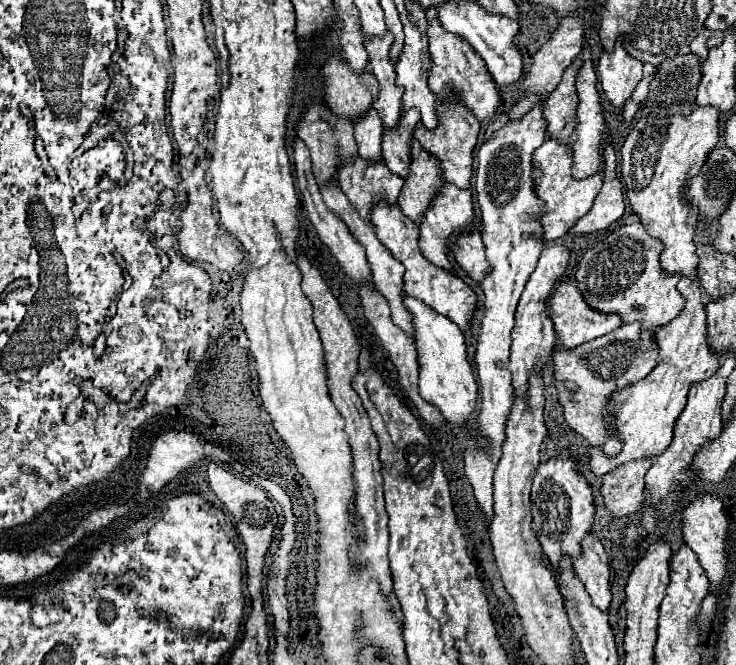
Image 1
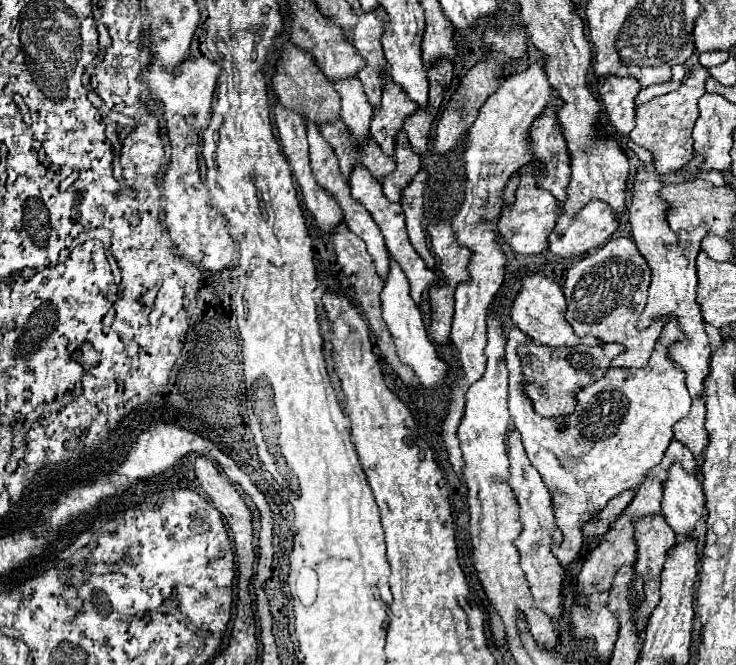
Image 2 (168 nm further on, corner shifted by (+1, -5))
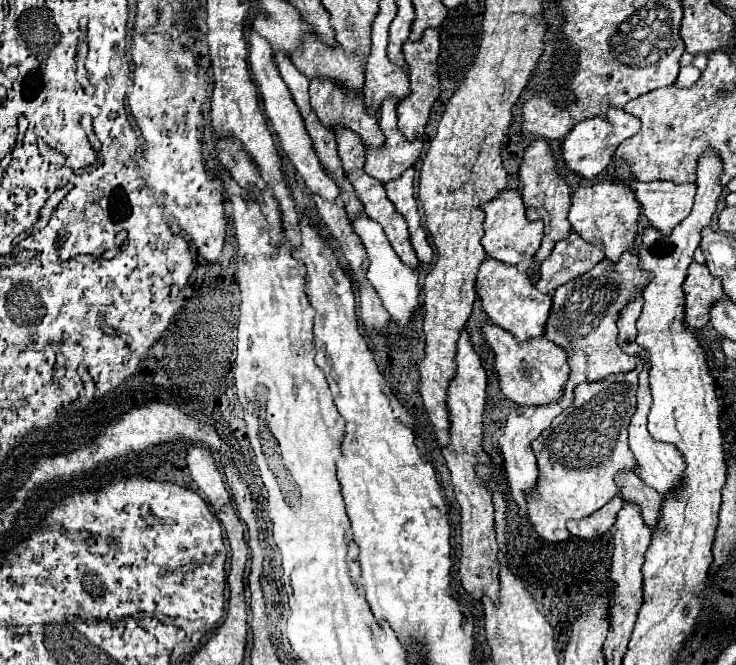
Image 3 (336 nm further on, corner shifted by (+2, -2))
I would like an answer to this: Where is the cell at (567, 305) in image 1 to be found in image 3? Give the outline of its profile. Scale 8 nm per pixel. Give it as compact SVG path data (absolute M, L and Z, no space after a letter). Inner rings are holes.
M486 259L478 271L476 289L482 297L482 307L494 325L510 331L518 341L546 337L544 327L550 317L552 295L542 295L528 273L522 273L518 267L506 267L506 263L498 263L494 259Z

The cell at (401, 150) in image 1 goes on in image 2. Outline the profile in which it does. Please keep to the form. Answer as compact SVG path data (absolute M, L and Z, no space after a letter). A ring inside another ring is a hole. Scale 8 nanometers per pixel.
M381 70L381 78L383 78L383 96L381 104L375 106L373 110L369 130L371 136L375 136L375 140L379 142L381 150L387 156L393 156L395 134L403 128L403 118L407 118L407 114L413 114L417 106L411 98L407 98L403 88L395 84L395 80L385 70Z

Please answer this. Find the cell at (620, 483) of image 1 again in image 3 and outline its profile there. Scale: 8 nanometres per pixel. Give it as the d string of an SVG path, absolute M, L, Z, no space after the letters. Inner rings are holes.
M616 495L610 503L606 503L602 509L598 509L594 515L568 523L568 531L582 539L592 539L592 537L604 535L614 525L614 515L622 509L622 503L624 503L624 499L620 495Z

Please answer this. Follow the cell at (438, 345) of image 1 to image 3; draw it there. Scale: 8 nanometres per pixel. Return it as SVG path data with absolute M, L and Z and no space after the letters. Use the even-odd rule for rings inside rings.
M360 215L354 221L354 231L362 239L362 243L368 251L368 257L370 257L370 269L368 269L370 285L376 289L378 297L382 299L382 305L392 315L394 323L398 327L408 329L412 323L412 317L416 313L416 305L418 305L418 273L400 261L400 257L394 253L390 241L386 239L386 233L382 231L382 227L378 227L378 223L374 223L370 217Z

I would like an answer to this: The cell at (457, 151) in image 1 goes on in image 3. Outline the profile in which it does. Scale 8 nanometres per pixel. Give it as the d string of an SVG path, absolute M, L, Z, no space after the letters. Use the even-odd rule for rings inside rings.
M426 29L426 33L422 35L420 41L412 43L408 41L404 45L404 57L410 69L410 89L412 93L402 99L398 103L398 127L402 131L402 135L406 135L406 139L418 139L424 137L424 127L426 121L430 117L430 109L434 107L434 103L438 101L440 95L440 77L438 77L438 57L440 57L440 39L438 39L438 31L436 29Z

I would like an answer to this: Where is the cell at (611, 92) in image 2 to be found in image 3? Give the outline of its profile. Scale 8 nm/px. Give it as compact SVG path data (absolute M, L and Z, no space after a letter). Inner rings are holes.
M610 107L608 115L604 119L602 117L594 117L594 119L586 119L586 121L580 121L580 123L574 125L574 129L564 139L562 159L566 161L566 165L572 171L580 173L586 179L594 179L610 163L610 157L614 155L616 147L624 139L636 135L638 129L640 129L640 123L638 123L638 119L634 119L634 115L628 115L624 109Z

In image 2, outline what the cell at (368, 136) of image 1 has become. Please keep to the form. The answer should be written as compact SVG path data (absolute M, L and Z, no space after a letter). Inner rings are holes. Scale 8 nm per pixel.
M353 76L353 78L335 80L333 88L341 96L343 122L349 126L355 138L363 140L365 134L369 134L369 122L371 122L371 110L373 110L373 106L369 104L363 92L363 84L359 82L359 78Z

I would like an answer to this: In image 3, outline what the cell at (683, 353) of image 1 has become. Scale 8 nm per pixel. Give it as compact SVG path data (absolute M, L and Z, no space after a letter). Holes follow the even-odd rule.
M640 361L634 371L610 375L610 379L598 383L580 383L576 387L574 405L560 413L552 425L532 441L540 477L536 495L532 495L528 503L528 515L534 523L534 531L544 541L566 541L570 537L566 527L570 519L588 517L620 493L614 475L624 469L638 471L638 463L634 463L634 455L630 455L628 449L626 431L638 403L638 373L642 369L644 363Z

